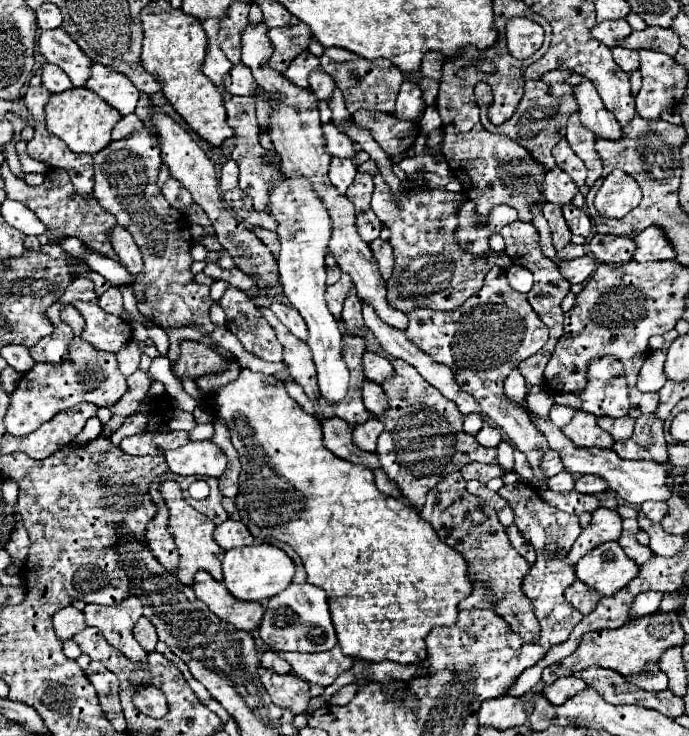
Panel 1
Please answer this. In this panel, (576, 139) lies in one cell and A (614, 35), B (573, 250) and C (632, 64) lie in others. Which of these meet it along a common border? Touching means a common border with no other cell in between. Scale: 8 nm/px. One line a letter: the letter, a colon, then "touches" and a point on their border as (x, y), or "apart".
A: apart
B: apart
C: apart

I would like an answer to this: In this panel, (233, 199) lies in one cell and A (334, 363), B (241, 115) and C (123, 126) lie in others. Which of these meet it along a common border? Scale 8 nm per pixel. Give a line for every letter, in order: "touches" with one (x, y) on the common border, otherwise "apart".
A: touches (274, 221)
B: touches (251, 199)
C: apart

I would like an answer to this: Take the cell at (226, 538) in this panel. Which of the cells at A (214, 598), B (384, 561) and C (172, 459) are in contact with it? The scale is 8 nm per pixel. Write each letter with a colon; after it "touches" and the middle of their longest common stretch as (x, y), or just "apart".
A: apart
B: touches (248, 530)
C: apart

